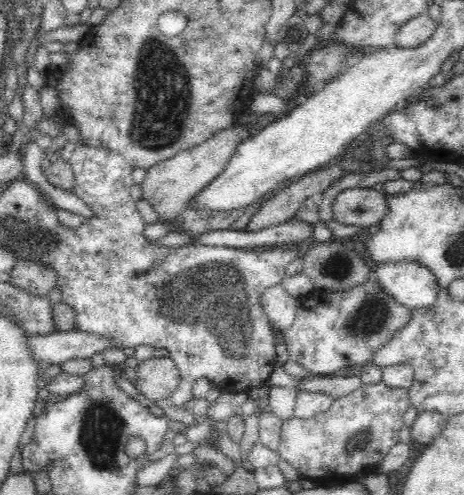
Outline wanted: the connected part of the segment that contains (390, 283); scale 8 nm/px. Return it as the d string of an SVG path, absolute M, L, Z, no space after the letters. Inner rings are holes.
M416 261L384 263L377 266L375 274L383 292L410 310L428 309L436 301L437 279Z

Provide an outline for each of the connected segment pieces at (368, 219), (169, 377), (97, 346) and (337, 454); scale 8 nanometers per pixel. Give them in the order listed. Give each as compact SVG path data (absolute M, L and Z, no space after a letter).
M350 187L336 194L332 216L344 225L369 227L386 216L387 197L379 187Z
M159 353L157 356L150 358L150 360L140 362L136 367L136 372L137 378L132 384L138 393L144 394L145 398L150 402L170 398L180 382L180 371L178 371L175 362L168 357L167 353Z
M79 329L27 336L27 348L37 364L61 366L68 360L91 359L94 354L109 347L111 347L109 340Z
M384 381L360 388L335 399L330 410L313 418L294 416L283 422L279 440L279 457L291 464L300 476L334 478L375 472L375 466L399 443L404 415L411 405L409 391L392 388Z

